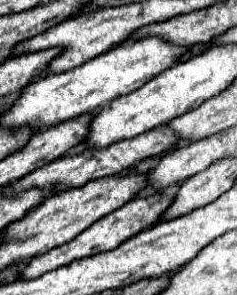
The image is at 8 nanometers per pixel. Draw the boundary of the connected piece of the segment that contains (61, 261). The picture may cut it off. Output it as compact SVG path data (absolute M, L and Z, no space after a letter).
M160 193L160 197L156 195L148 195L148 197L140 197L140 199L134 199L134 201L128 201L126 205L122 205L120 209L108 213L106 217L98 219L92 227L84 229L78 237L74 237L72 241L44 253L44 255L38 255L34 257L22 271L20 271L20 279L36 279L52 269L58 269L62 265L68 265L70 261L74 259L80 259L80 257L88 257L88 255L96 255L96 253L102 253L102 251L110 251L110 249L116 249L122 241L126 241L128 237L152 227L160 215L164 213L164 209L170 205L172 197L168 193Z

